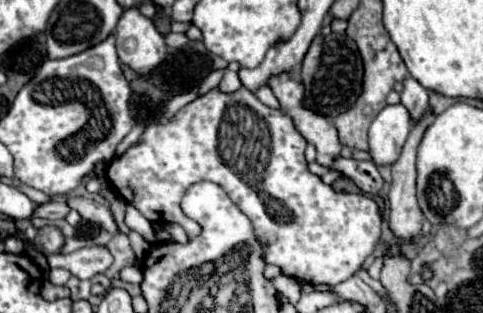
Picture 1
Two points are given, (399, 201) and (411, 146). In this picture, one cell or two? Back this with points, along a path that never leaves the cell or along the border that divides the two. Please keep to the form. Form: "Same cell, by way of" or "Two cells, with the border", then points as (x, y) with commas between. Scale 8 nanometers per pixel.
Same cell, by way of (397, 199)

